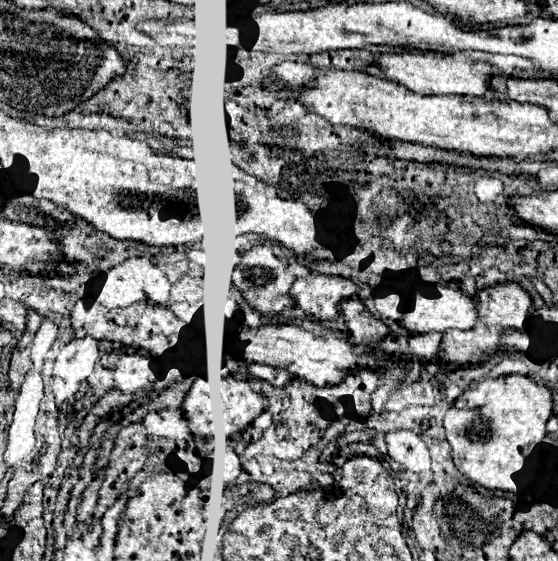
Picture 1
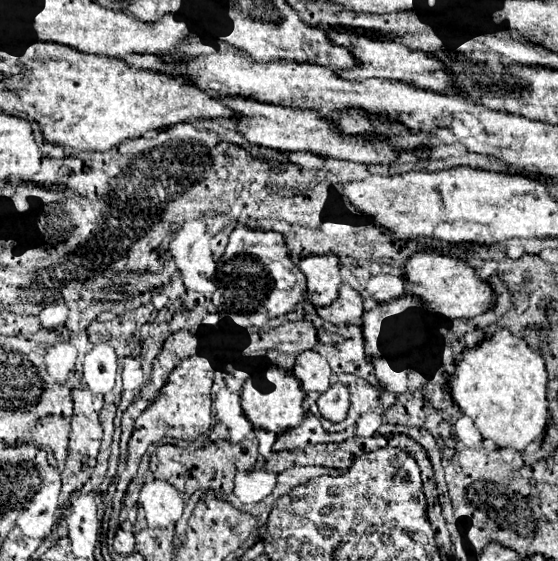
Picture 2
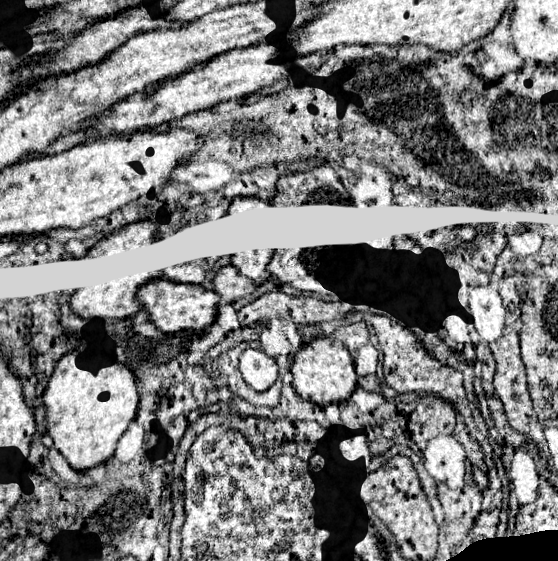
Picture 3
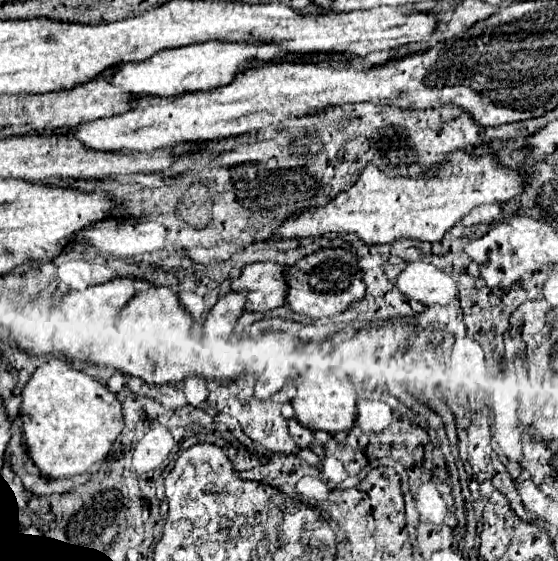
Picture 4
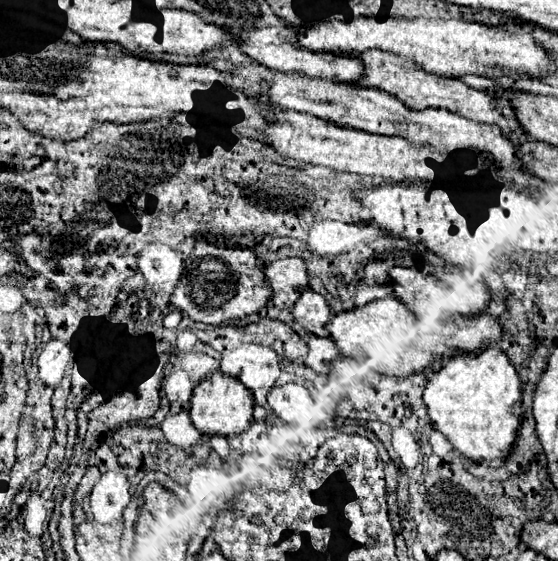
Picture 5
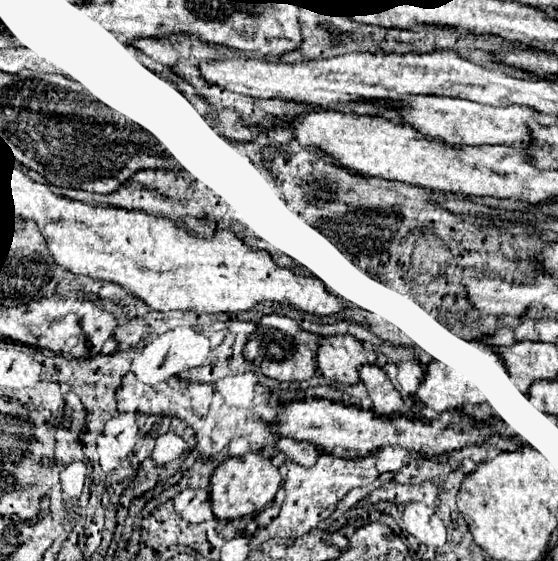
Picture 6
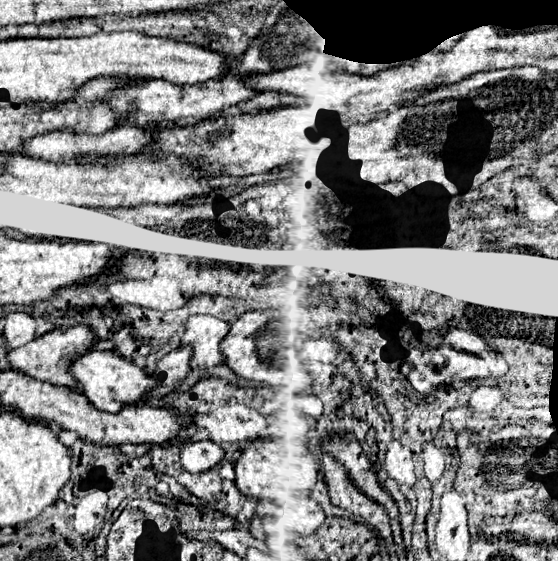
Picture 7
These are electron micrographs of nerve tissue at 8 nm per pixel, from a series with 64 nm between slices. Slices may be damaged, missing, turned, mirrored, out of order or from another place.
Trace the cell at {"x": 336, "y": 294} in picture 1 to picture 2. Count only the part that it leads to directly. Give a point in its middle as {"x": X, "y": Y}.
{"x": 324, "y": 281}

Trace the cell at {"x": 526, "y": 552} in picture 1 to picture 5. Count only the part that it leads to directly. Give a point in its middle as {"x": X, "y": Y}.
{"x": 550, "y": 538}

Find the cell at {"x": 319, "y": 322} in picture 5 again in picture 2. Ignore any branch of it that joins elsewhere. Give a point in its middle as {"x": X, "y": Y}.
{"x": 348, "y": 309}

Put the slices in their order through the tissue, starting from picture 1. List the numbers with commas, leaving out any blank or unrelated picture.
1, 6, 4, 7, 5, 3, 2

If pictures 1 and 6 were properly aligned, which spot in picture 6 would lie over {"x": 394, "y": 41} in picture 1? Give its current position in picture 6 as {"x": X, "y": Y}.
{"x": 438, "y": 93}

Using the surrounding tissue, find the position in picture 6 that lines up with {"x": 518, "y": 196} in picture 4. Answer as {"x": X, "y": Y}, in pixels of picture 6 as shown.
{"x": 73, "y": 271}

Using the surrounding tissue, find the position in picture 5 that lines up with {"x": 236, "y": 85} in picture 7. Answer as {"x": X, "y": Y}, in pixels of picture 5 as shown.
{"x": 276, "y": 48}

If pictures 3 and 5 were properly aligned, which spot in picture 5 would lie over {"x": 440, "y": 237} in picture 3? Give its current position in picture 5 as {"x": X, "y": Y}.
{"x": 93, "y": 282}

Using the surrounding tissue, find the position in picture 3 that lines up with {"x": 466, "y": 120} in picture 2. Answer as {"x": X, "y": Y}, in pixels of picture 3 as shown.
{"x": 85, "y": 89}

